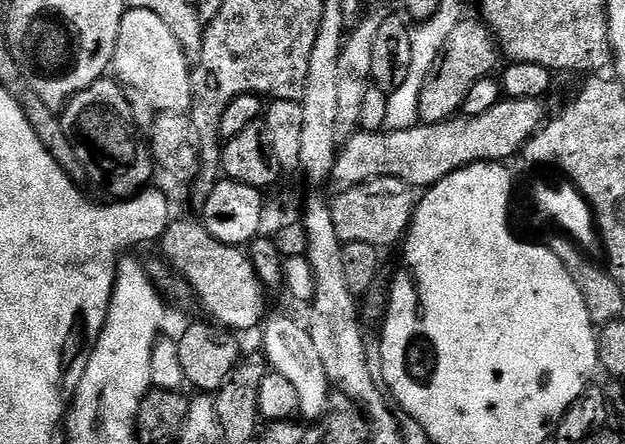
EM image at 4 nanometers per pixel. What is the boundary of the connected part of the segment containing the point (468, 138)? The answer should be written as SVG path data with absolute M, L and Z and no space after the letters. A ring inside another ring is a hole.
M499 100L492 110L484 110L484 114L475 116L455 115L449 120L441 120L439 124L424 124L419 122L416 127L395 132L363 132L355 130L345 137L344 143L339 147L334 159L334 167L330 169L329 183L335 184L338 192L346 192L350 188L360 186L376 178L396 178L400 182L410 185L415 190L425 190L448 178L456 170L469 164L479 164L485 160L491 162L510 162L514 155L521 153L529 140L538 133L548 112L542 109L543 101L537 100Z

